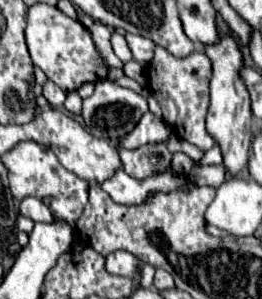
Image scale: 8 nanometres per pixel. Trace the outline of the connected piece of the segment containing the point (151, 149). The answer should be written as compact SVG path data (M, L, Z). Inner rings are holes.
M145 145L137 149L123 149L117 147L123 171L127 175L133 175L135 179L143 179L155 173L161 173L171 163L171 151L161 145Z

